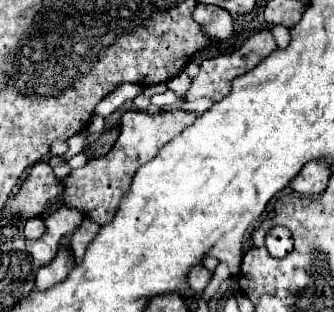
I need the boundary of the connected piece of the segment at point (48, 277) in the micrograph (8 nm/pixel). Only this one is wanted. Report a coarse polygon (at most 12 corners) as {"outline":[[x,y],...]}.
{"outline":[[60,248],[36,274],[36,290],[54,288],[74,268],[74,256]]}

